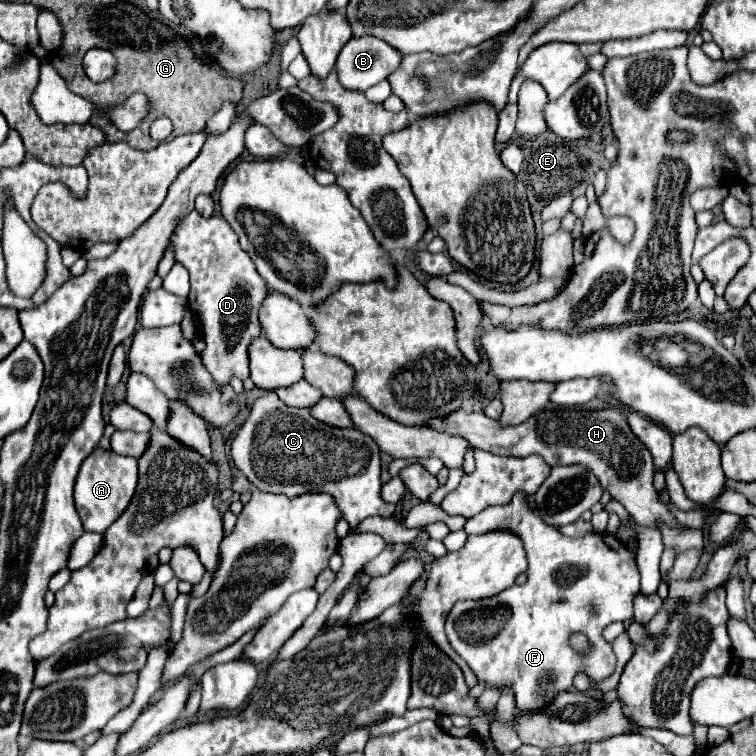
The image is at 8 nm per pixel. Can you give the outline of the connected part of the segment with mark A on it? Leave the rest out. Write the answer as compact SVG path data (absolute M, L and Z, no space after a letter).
M95 448L81 464L75 480L75 508L81 516L83 528L87 532L103 534L117 518L123 508L127 508L137 484L137 460L131 456L119 456L111 450Z

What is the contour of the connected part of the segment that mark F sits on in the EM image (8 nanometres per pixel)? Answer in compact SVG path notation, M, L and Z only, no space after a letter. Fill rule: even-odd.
M519 494L513 496L511 504L507 506L485 508L467 520L465 532L483 534L495 528L517 532L523 538L529 558L527 582L523 586L511 586L491 598L459 600L447 616L445 632L455 652L475 672L477 682L483 682L487 688L497 688L499 692L513 690L517 712L541 712L547 708L547 704L551 704L551 700L555 700L559 692L567 692L573 686L573 676L577 672L583 670L593 680L603 680L615 670L615 654L611 644L603 638L603 630L611 622L625 622L633 618L633 596L639 592L639 570L635 556L627 548L621 548L621 542L615 536L603 534L601 542L597 532L583 538L567 538L557 528L543 524L543 520L527 508L525 498L527 494ZM575 630L587 634L593 644L593 652L585 658L575 654L569 646L569 634Z

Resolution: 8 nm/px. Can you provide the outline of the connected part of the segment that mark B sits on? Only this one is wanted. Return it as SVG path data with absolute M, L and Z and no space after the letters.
M361 36L359 40L349 40L337 58L337 74L339 82L351 90L367 90L371 84L385 80L389 72L399 66L403 56L395 52L383 40L375 40L375 36Z

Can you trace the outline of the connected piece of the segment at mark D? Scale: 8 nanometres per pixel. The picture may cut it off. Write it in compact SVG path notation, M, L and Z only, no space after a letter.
M191 212L187 214L175 228L175 234L171 236L171 242L175 244L175 258L177 262L181 262L191 276L191 292L189 292L189 310L193 314L197 314L199 318L199 326L203 332L203 340L205 340L205 350L199 354L203 366L207 368L207 372L213 376L213 380L221 386L231 384L231 378L239 378L239 380L247 380L249 378L249 364L247 364L247 344L255 338L261 336L261 328L259 328L259 320L257 320L257 310L259 304L263 300L263 296L267 294L267 286L265 280L257 274L251 258L247 256L247 252L241 250L237 234L231 230L229 224L219 222L217 216L213 218L205 218L199 216L199 212Z

